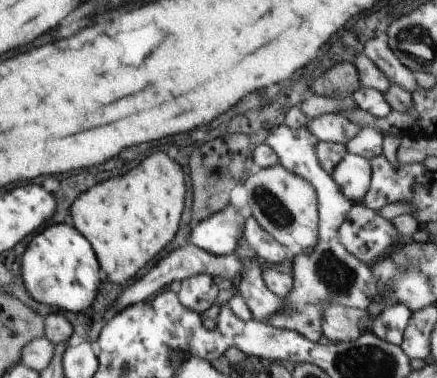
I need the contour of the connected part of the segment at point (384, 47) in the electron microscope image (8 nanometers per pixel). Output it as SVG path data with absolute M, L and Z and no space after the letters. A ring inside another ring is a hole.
M375 38L367 40L362 52L384 72L391 84L404 87L410 93L418 88L413 79L412 68L406 67L385 42Z

